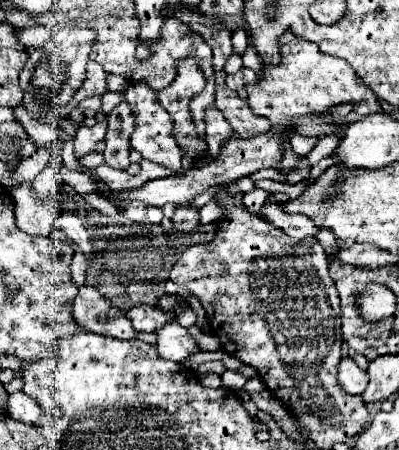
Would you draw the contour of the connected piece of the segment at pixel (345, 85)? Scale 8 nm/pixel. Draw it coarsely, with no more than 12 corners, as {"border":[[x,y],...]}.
{"border":[[286,32],[280,66],[248,84],[248,106],[304,136],[322,110],[358,100],[354,120],[382,112],[340,58]]}

